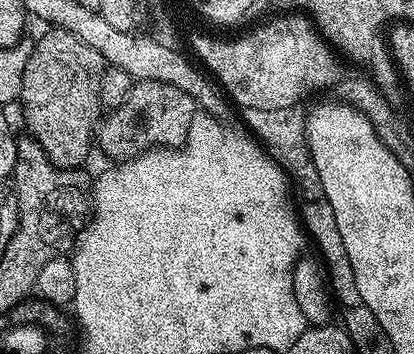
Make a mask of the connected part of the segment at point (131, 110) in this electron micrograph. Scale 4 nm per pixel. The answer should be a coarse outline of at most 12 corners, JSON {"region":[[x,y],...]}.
{"region":[[136,81],[99,122],[119,163],[184,144],[197,112],[186,91]]}

